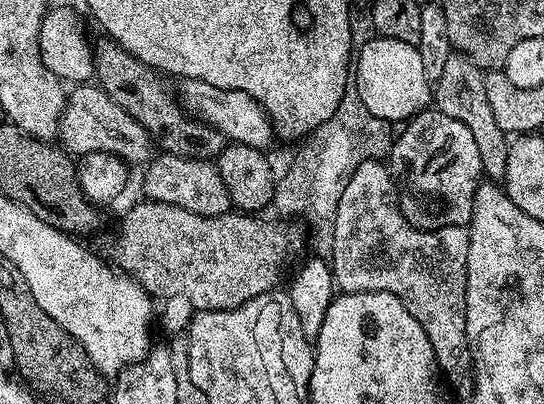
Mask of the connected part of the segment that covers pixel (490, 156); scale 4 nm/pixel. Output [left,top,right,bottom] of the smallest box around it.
[434,51,511,162]

